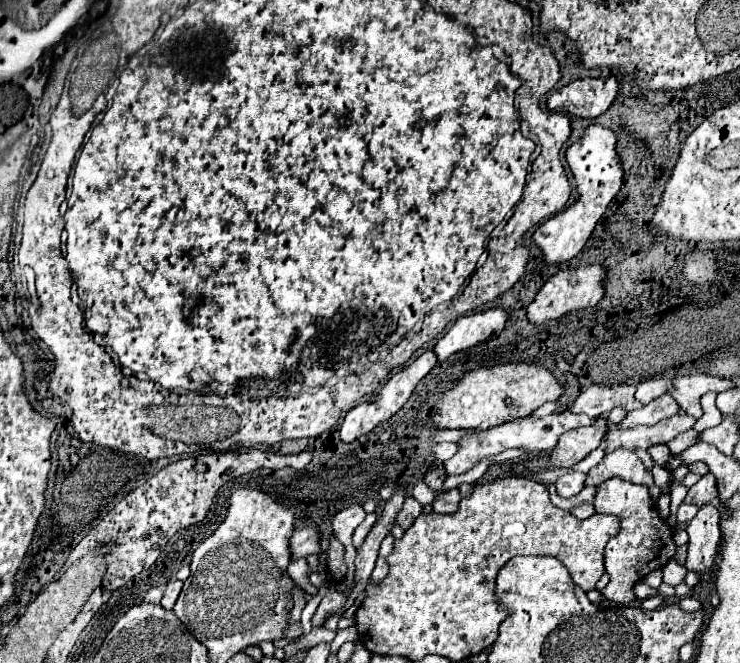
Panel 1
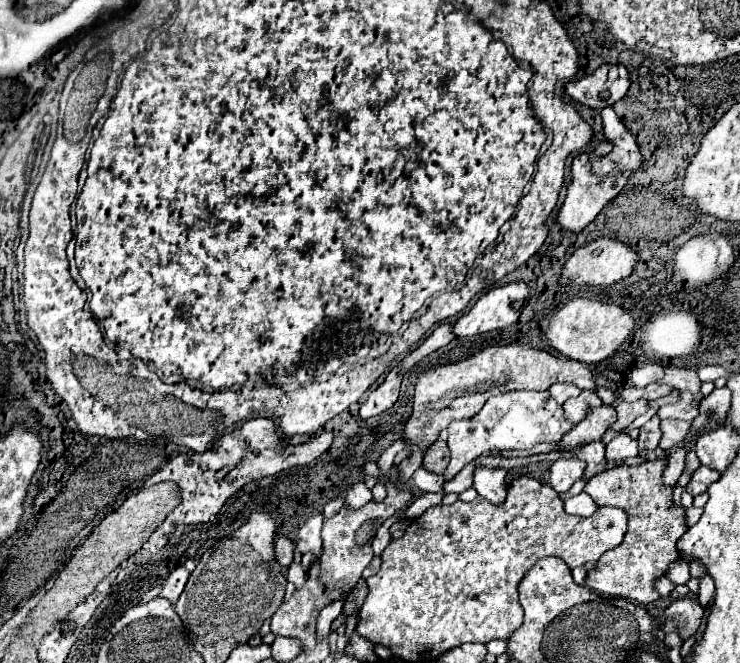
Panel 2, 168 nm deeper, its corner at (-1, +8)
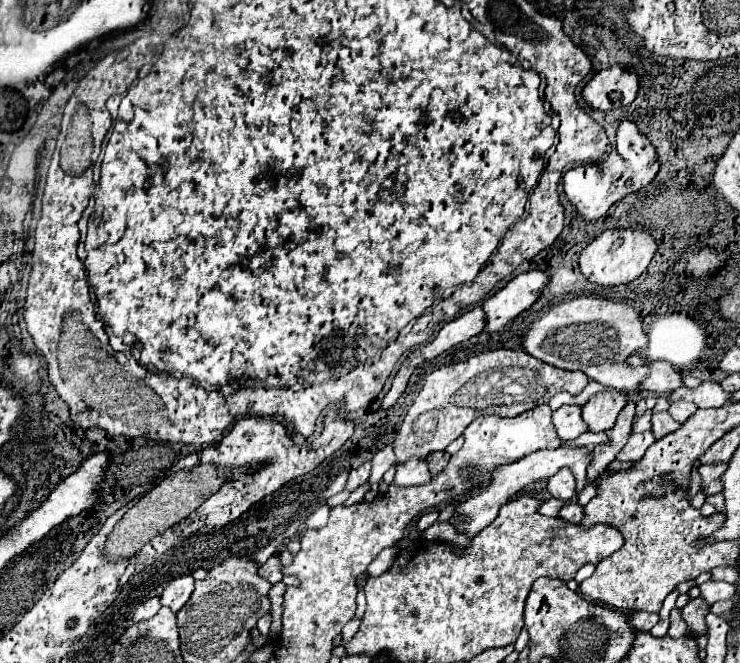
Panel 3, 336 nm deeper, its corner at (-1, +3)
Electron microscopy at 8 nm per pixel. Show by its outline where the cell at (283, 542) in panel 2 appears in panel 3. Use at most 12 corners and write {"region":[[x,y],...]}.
{"region":[[272,556],[258,574],[270,584],[282,580],[280,560]]}

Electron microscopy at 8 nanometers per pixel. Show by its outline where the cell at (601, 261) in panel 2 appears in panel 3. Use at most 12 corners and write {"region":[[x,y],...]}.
{"region":[[604,230],[580,254],[600,286],[628,284],[658,244],[646,230]]}

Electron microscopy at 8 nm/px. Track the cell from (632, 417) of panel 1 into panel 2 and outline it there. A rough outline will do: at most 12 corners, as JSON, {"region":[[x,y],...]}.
{"region":[[618,401],[614,431],[628,427],[636,417],[648,411],[648,401]]}

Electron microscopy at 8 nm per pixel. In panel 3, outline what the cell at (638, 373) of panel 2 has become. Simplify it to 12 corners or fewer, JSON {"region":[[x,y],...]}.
{"region":[[562,300],[532,322],[524,352],[619,391],[648,368],[646,344],[630,306]]}

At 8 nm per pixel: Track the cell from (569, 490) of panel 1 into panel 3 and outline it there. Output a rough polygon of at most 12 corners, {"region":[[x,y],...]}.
{"region":[[562,468],[548,480],[554,498],[570,500],[576,482],[570,470]]}

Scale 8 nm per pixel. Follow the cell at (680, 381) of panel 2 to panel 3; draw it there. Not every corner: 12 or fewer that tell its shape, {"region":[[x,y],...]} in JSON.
{"region":[[650,362],[642,390],[668,394],[682,386],[668,362]]}

